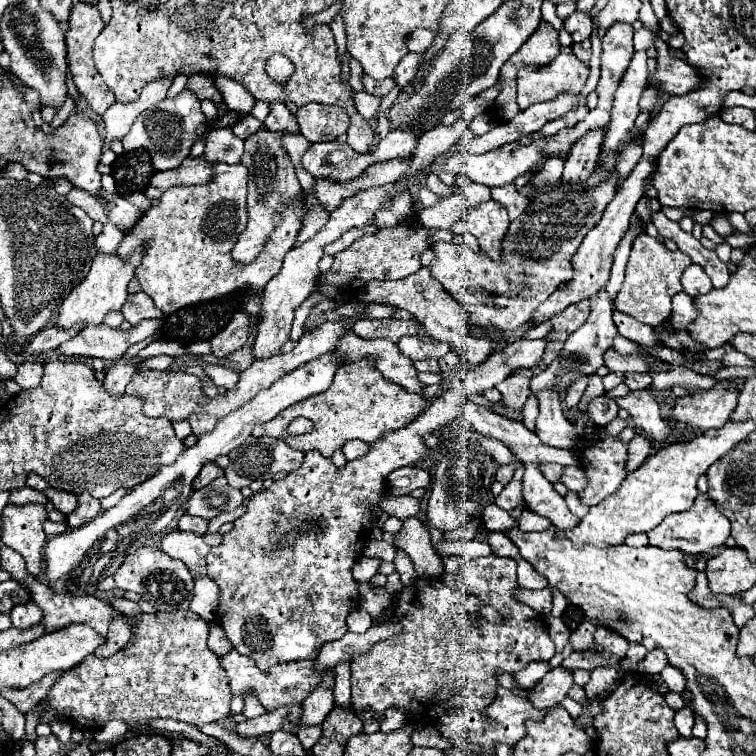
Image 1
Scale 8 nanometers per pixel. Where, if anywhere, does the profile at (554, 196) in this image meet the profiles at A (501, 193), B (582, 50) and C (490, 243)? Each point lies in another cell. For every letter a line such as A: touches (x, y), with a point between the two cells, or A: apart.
A: touches (521, 211)
B: apart
C: touches (501, 246)

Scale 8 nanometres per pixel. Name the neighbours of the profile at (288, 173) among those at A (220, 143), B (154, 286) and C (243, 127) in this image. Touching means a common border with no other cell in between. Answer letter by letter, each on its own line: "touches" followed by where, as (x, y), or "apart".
A: touches (243, 151)
B: touches (248, 218)
C: touches (254, 132)

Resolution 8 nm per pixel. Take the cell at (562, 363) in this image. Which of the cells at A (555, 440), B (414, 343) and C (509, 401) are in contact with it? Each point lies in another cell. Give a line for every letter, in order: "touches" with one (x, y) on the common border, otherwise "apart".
A: touches (549, 389)
B: apart
C: touches (528, 385)

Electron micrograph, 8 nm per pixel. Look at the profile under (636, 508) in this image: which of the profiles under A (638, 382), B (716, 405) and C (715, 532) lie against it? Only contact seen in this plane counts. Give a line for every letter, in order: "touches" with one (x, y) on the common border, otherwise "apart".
A: apart
B: touches (715, 428)
C: touches (674, 512)

